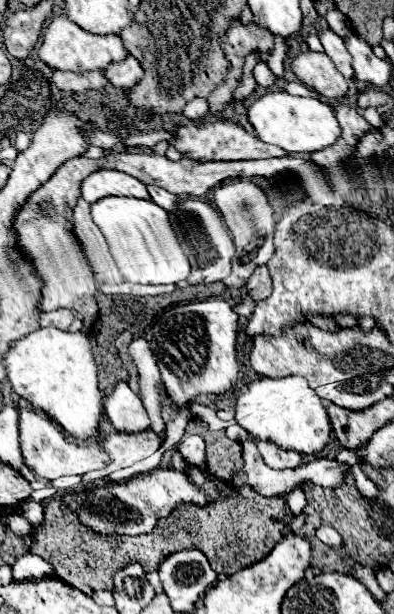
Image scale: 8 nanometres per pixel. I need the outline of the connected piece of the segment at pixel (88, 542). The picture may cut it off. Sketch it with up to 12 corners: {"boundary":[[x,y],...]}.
{"boundary":[[251,487],[177,505],[147,535],[101,535],[55,495],[31,551],[69,585],[199,549],[233,575],[283,537],[285,501]]}

